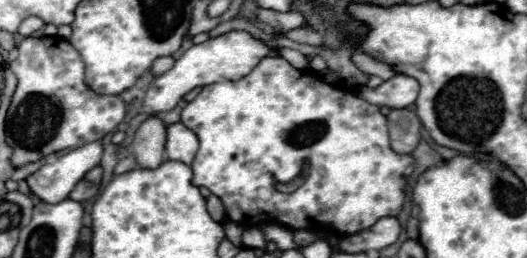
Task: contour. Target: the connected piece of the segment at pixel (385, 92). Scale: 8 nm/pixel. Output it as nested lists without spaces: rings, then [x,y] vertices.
[[[394,75],[392,79],[384,81],[376,89],[360,87],[360,97],[364,97],[368,103],[378,107],[390,107],[390,109],[404,109],[412,105],[418,97],[418,83],[412,77]]]

